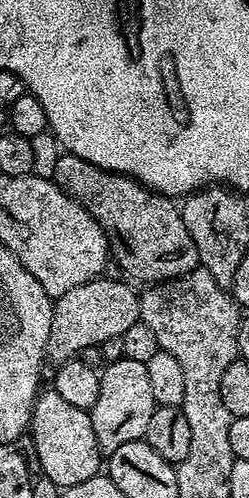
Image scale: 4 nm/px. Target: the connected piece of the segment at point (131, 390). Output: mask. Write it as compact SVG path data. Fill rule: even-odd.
M121 357L119 361L109 362L105 368L100 373L100 395L96 395L96 403L88 412L96 431L99 450L108 455L116 451L116 447L124 447L124 443L145 438L156 406L148 380L148 367L144 363Z

